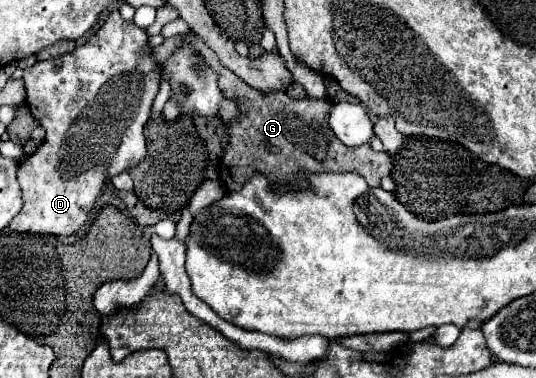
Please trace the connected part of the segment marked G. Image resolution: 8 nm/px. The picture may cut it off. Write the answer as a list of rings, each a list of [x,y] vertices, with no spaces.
[[[190,35],[188,39],[192,47],[202,51],[204,57],[208,57],[208,61],[212,63],[212,67],[216,67],[224,95],[232,99],[238,107],[240,107],[240,99],[246,97],[250,101],[250,113],[240,115],[236,123],[228,125],[230,145],[226,147],[220,163],[220,177],[230,193],[240,191],[240,187],[244,187],[244,183],[254,175],[268,177],[270,185],[280,193],[308,189],[310,183],[304,177],[306,173],[350,171],[350,173],[364,175],[370,187],[380,187],[380,181],[384,177],[390,177],[392,159],[388,153],[374,151],[370,149],[370,145],[346,147],[334,137],[334,133],[328,129],[326,123],[326,115],[330,109],[328,99],[310,99],[310,97],[290,99],[286,93],[270,93],[270,95],[260,93],[250,85],[246,85],[230,69],[222,67],[218,57],[206,47],[206,43],[200,37]]]

